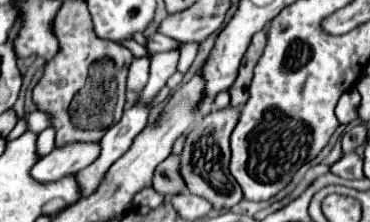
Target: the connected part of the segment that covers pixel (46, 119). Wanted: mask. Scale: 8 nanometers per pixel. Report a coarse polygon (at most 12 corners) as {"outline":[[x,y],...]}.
{"outline":[[45,111],[27,113],[25,121],[35,133],[53,125],[53,117]]}

